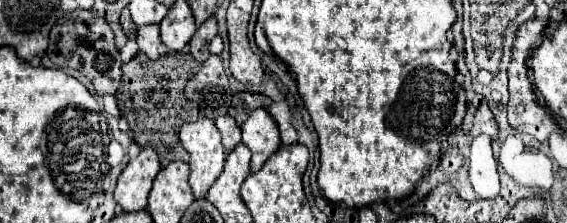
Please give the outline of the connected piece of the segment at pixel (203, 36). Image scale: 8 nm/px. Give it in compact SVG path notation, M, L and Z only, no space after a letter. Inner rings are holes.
M212 16L212 18L206 20L206 22L196 30L196 34L192 36L192 40L190 40L190 54L192 54L198 62L204 62L204 60L210 56L208 44L210 44L210 40L212 40L216 34L218 34L218 26L216 26L216 18Z

